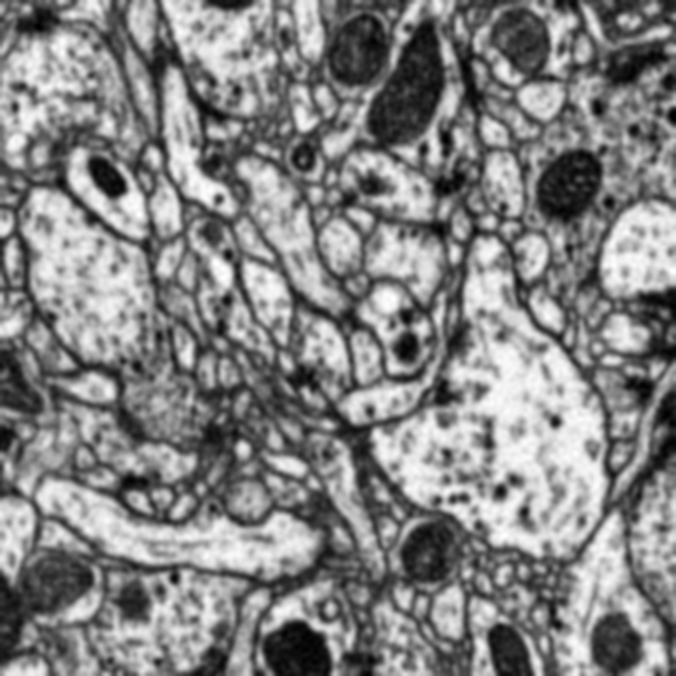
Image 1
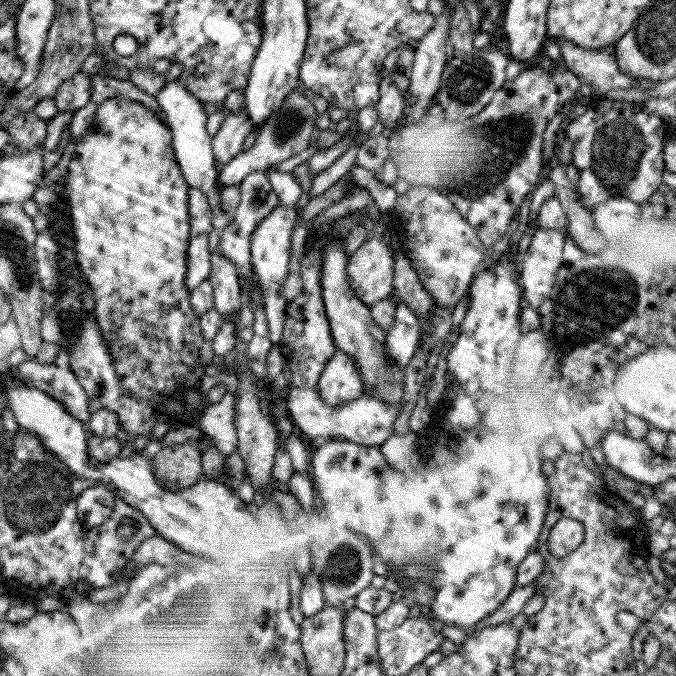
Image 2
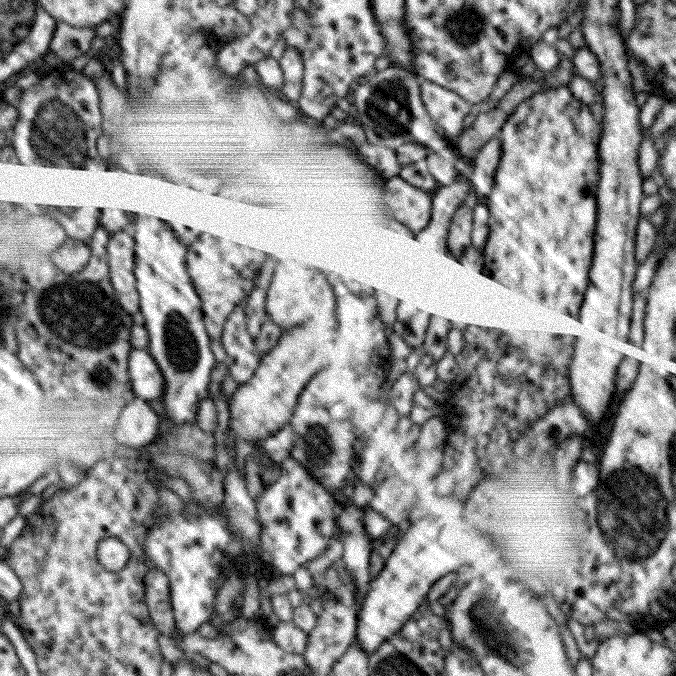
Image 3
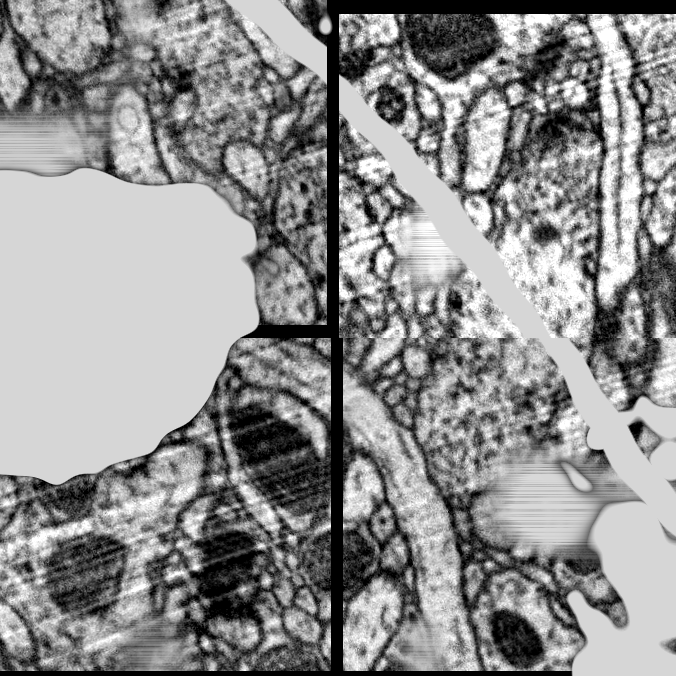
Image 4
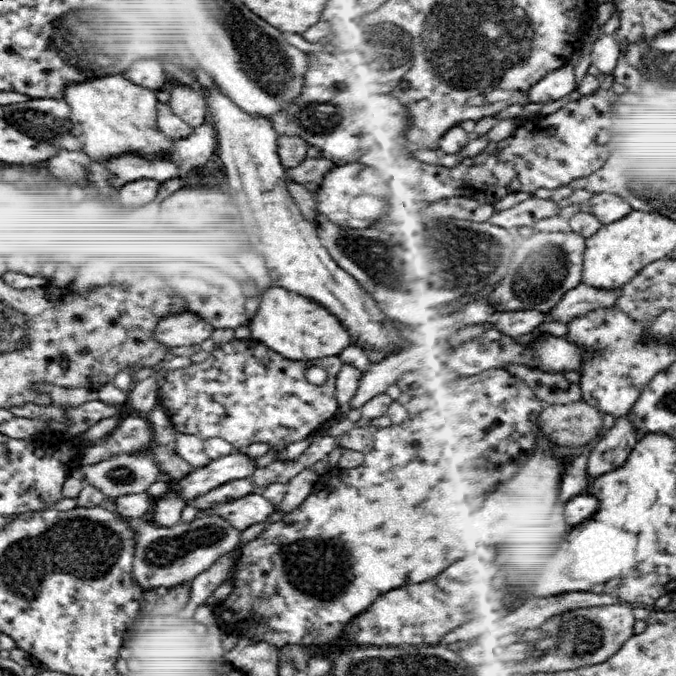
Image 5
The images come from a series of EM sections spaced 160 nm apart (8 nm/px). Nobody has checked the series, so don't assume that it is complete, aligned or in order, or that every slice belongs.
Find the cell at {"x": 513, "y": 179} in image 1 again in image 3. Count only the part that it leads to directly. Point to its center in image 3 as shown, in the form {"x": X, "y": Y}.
{"x": 121, "y": 247}

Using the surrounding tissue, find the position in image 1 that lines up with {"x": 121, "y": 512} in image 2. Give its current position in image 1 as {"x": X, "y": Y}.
{"x": 217, "y": 580}

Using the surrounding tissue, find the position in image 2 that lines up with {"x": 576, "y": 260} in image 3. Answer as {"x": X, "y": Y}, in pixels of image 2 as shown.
{"x": 99, "y": 267}

